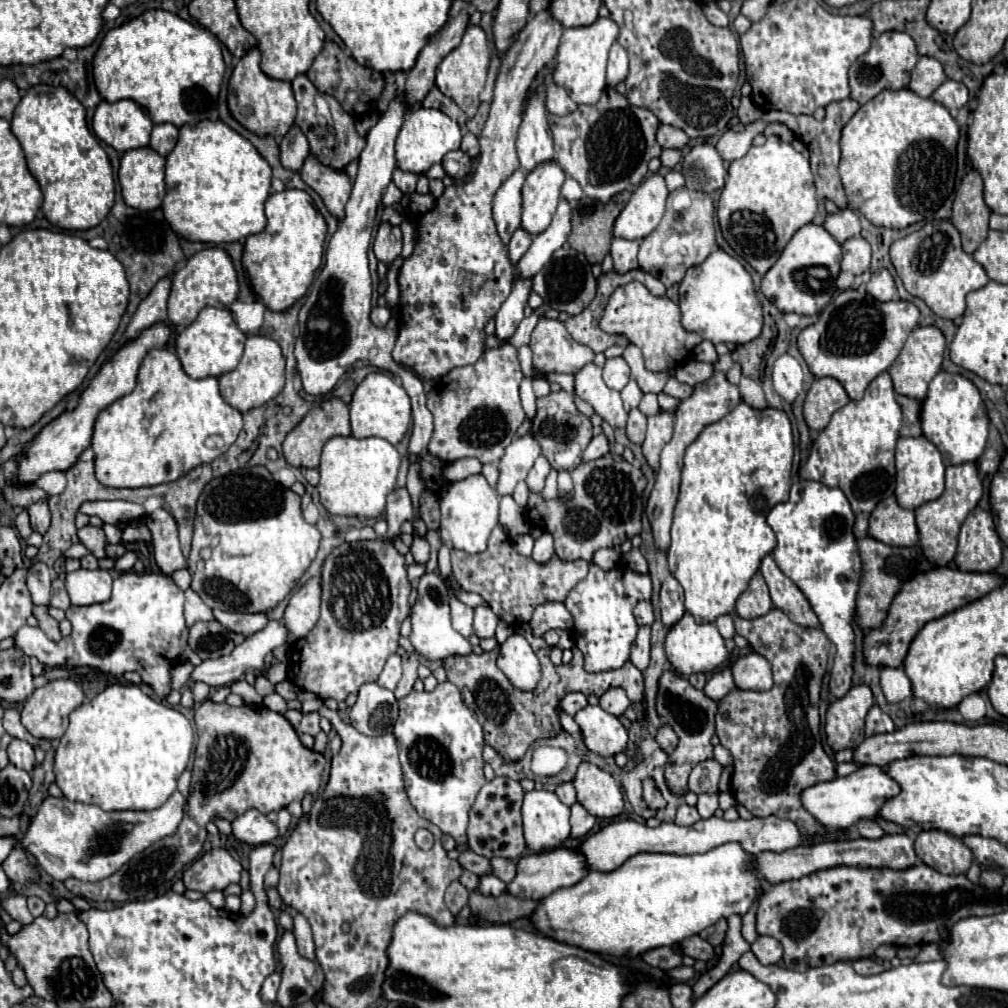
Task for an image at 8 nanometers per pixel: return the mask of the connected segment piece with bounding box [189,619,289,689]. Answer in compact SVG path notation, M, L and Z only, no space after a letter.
M271 619L263 631L259 631L259 633L247 637L241 645L237 645L237 647L233 649L233 653L229 653L229 655L225 655L225 657L219 657L219 659L207 659L207 661L203 661L201 665L197 665L197 667L193 669L193 673L189 675L189 683L199 683L199 681L203 681L203 683L207 683L209 687L219 689L219 687L225 687L225 685L231 685L231 683L243 679L243 673L247 673L249 669L257 669L257 671L264 673L265 655L271 653L273 649L285 645L287 639L289 639L289 631L287 631L285 623Z

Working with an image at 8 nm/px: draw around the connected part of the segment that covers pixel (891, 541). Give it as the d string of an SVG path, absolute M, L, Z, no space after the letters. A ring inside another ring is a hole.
M895 497L879 501L869 517L869 535L891 547L913 547L919 541L915 515L909 509L901 509Z

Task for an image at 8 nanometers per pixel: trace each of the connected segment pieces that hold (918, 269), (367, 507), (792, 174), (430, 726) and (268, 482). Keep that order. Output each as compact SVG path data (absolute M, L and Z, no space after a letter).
M947 219L929 221L919 231L913 231L907 237L895 241L889 255L905 289L911 295L923 299L927 307L943 319L953 321L961 317L965 311L965 295L985 287L989 281L985 269L961 249L959 231Z
M331 437L323 447L321 465L319 465L321 481L317 485L317 491L321 495L321 505L331 515L381 517L385 509L387 493L395 489L399 465L401 465L401 455L385 439Z
M769 137L765 145L751 147L747 155L731 163L717 207L723 239L759 275L765 275L771 269L793 233L811 223L815 213L817 195L809 159L779 137Z
M443 681L431 693L411 691L399 699L395 737L411 805L421 817L451 835L457 845L465 845L469 809L485 785L481 757L485 741L483 729L467 709L461 691L453 683Z
M249 467L213 479L205 485L197 501L197 517L193 521L193 541L187 559L193 577L191 589L211 607L223 611L267 613L297 585L319 549L319 531L305 523L301 515L301 497L281 487L265 467Z

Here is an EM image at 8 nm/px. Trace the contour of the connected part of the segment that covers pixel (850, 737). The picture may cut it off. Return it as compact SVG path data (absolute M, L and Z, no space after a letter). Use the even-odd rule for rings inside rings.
M855 685L843 699L829 705L825 717L825 737L833 751L853 749L861 743L863 721L873 707L873 693L867 685Z

